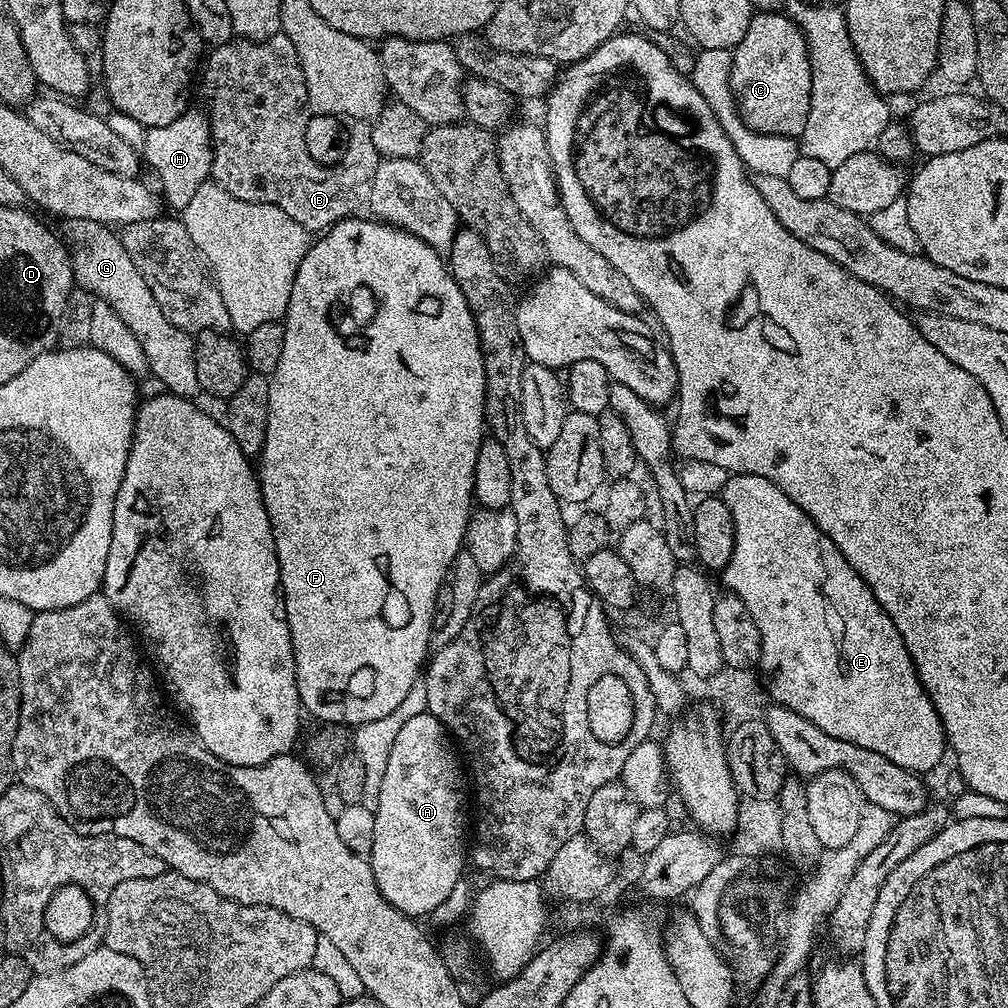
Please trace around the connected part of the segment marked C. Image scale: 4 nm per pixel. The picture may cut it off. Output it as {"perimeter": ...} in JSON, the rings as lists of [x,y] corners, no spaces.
{"perimeter":[[[780,10],[757,11],[753,15],[742,42],[730,52],[731,95],[736,97],[736,107],[754,132],[774,132],[778,136],[799,137],[806,126],[812,93],[812,67],[808,57],[808,44],[791,16]]]}

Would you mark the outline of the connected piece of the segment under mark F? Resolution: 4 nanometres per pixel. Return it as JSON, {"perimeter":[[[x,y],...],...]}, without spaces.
{"perimeter":[[[350,215],[347,219],[339,220],[319,237],[320,241],[309,247],[308,253],[302,258],[298,266],[298,274],[294,278],[294,286],[290,290],[289,312],[283,318],[284,345],[282,358],[278,358],[278,366],[270,373],[268,381],[268,421],[266,422],[266,442],[262,446],[258,457],[258,479],[260,493],[266,506],[266,514],[270,518],[270,526],[274,534],[274,550],[278,554],[278,570],[280,571],[280,594],[282,597],[282,611],[288,622],[290,638],[292,639],[292,653],[296,667],[296,681],[298,694],[305,713],[317,716],[325,725],[339,724],[341,726],[359,726],[366,722],[374,722],[378,718],[386,718],[402,703],[402,698],[410,694],[422,676],[422,669],[430,656],[430,641],[434,636],[432,615],[435,608],[435,595],[449,575],[452,563],[462,551],[464,535],[468,529],[468,519],[474,511],[475,474],[474,468],[478,457],[479,446],[486,439],[486,425],[484,423],[484,399],[486,398],[486,366],[484,355],[480,349],[480,335],[476,325],[476,315],[470,310],[458,282],[453,278],[446,263],[445,257],[437,249],[422,242],[418,237],[410,235],[387,222],[375,218],[359,220],[359,215]]]}

